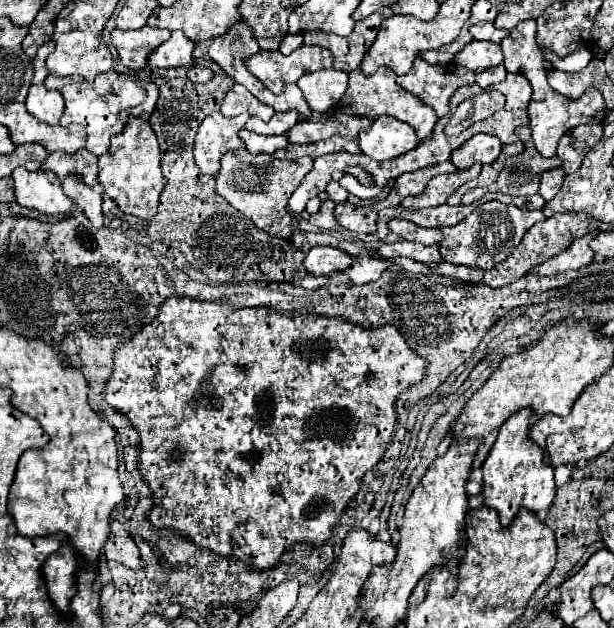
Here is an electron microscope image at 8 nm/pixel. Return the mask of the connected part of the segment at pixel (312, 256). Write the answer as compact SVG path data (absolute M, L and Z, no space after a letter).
M311 247L303 265L311 275L331 275L345 271L351 265L351 257L335 247Z

